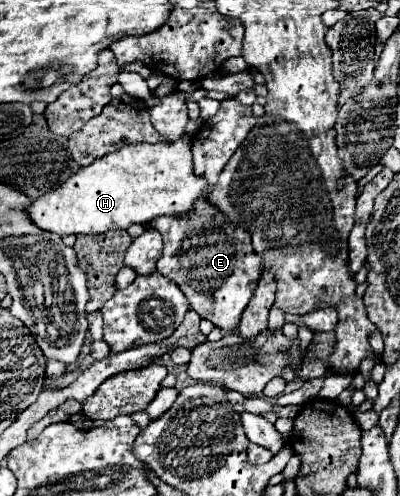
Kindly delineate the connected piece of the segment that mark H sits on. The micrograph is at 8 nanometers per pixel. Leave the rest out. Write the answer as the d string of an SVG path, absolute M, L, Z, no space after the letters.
M182 136L176 142L132 144L90 166L80 168L60 188L40 196L28 208L30 218L42 230L64 234L102 234L128 228L132 224L150 224L156 216L182 218L194 212L196 200L208 190L208 180L196 176L192 168L190 140Z

